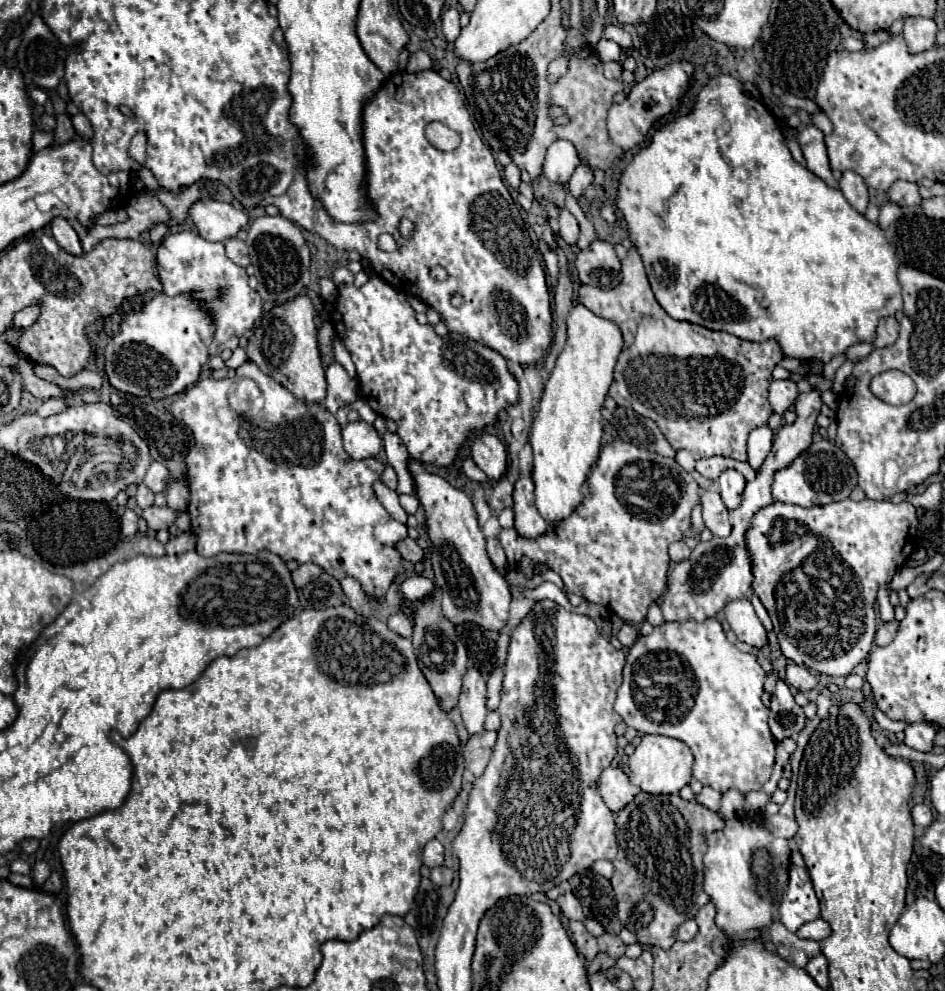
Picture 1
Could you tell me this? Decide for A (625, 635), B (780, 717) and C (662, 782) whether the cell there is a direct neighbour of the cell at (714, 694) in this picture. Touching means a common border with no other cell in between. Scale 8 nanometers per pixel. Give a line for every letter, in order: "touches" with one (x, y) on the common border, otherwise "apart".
A: touches (633, 643)
B: touches (769, 728)
C: touches (679, 741)

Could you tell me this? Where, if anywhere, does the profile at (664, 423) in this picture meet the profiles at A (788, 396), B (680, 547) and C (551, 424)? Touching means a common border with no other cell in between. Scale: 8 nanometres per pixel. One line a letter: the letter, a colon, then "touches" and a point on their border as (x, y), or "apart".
A: touches (767, 396)
B: apart
C: touches (621, 333)

